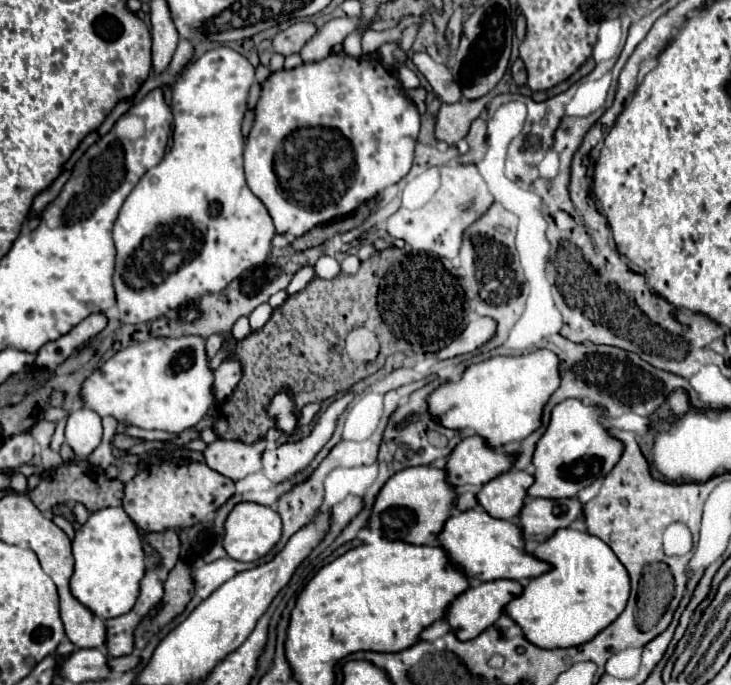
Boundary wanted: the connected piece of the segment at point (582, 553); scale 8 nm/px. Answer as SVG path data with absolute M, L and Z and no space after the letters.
M563 528L563 530L557 530L547 542L539 544L533 550L533 556L553 564L553 570L531 580L525 586L523 594L507 604L505 612L521 626L525 638L529 642L533 642L535 646L569 648L569 646L585 644L585 642L593 640L601 630L605 630L613 620L617 620L617 616L625 610L629 592L631 592L629 574L627 574L625 566L619 562L619 558L613 554L613 550L597 536L593 536L589 532L579 532L573 528Z

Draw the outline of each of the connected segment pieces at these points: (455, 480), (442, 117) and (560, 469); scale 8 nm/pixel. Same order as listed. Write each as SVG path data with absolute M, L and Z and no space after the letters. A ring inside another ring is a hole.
M471 434L459 442L447 462L447 480L459 488L465 484L487 484L495 476L513 468L515 452L499 452L485 438Z
M483 100L479 102L455 102L455 104L441 104L437 114L435 138L447 144L457 144L461 138L467 136L471 122L481 114Z
M563 400L561 404L557 404L551 412L551 422L547 432L543 434L543 438L537 442L535 448L535 456L533 456L533 464L535 464L535 484L529 488L529 496L533 498L571 498L575 496L581 488L589 486L591 482L595 482L597 478L607 476L613 466L619 462L621 454L623 454L623 442L613 438L605 424L603 424L603 408L597 404L583 404L581 400Z

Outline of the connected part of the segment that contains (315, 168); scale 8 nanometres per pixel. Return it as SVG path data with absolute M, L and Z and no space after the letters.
M333 52L321 62L301 64L293 70L273 72L263 82L263 92L255 106L255 124L245 142L245 176L247 176L247 184L253 190L253 194L267 206L267 210L273 218L273 224L277 228L277 234L287 234L287 240L293 242L295 238L307 234L317 224L323 224L323 222L329 222L333 218L353 212L357 206L375 198L381 190L399 182L409 172L409 168L413 164L413 152L415 152L415 144L417 144L417 136L419 136L421 116L419 116L417 106L407 98L407 94L395 74L397 74L397 70L393 70L393 66L389 66L389 64L383 64L375 54L353 58L345 52L339 52L339 54Z

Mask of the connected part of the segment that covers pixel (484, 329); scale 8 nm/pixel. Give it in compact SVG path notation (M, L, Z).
M489 316L477 318L477 320L469 322L469 326L463 330L463 334L455 342L451 342L451 346L447 346L447 350L437 352L437 356L443 360L443 358L459 356L459 354L469 354L469 352L481 348L483 344L487 344L495 334L497 334L497 322L493 318L489 318Z

